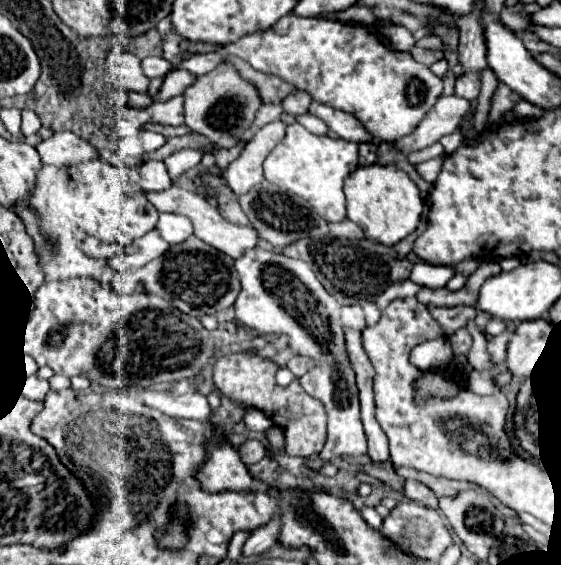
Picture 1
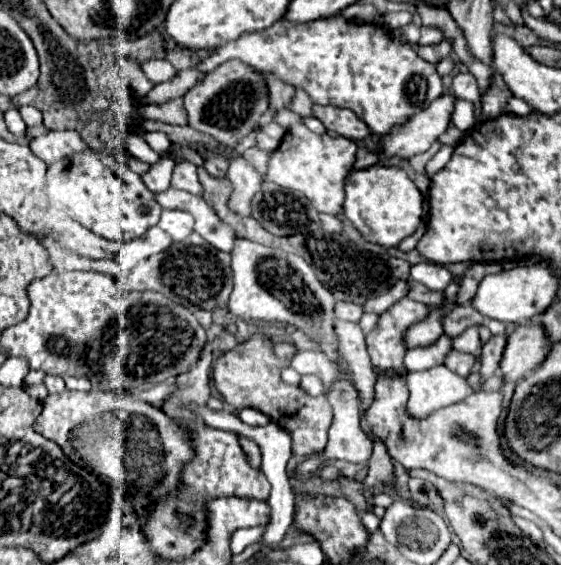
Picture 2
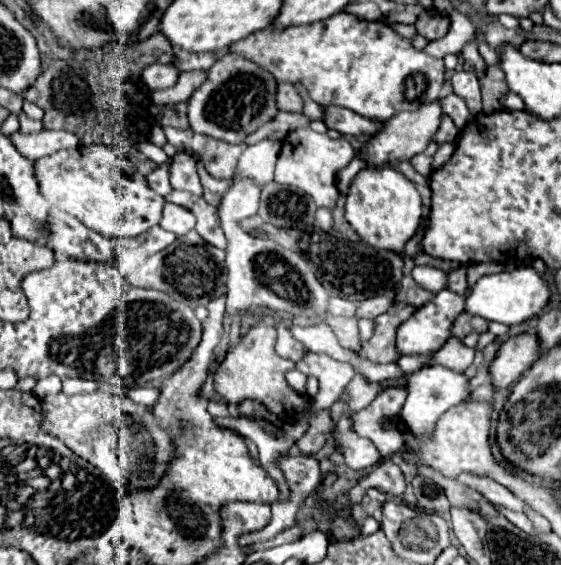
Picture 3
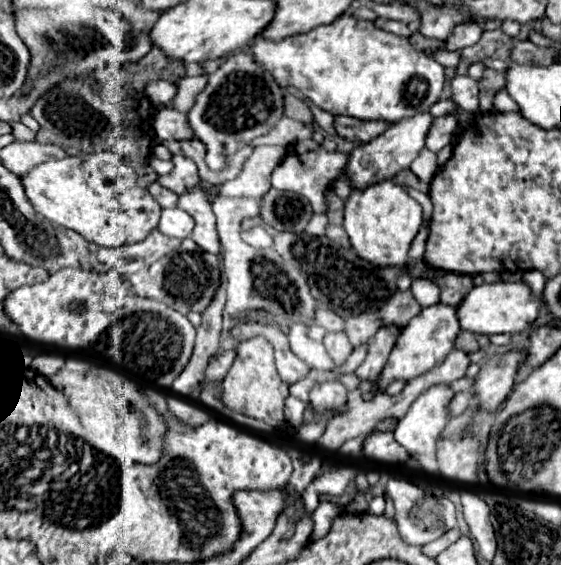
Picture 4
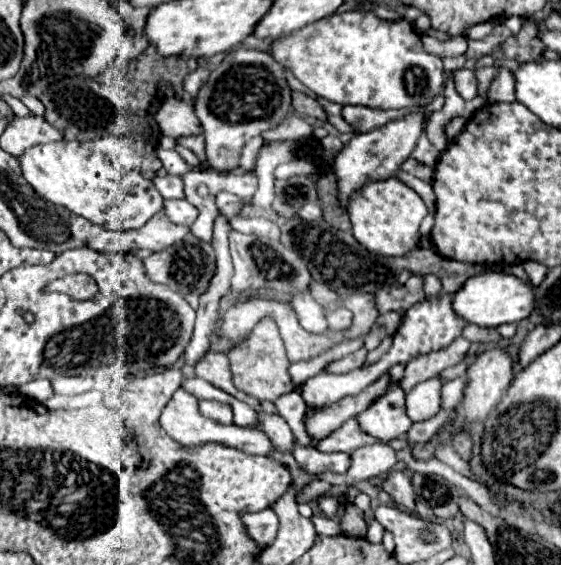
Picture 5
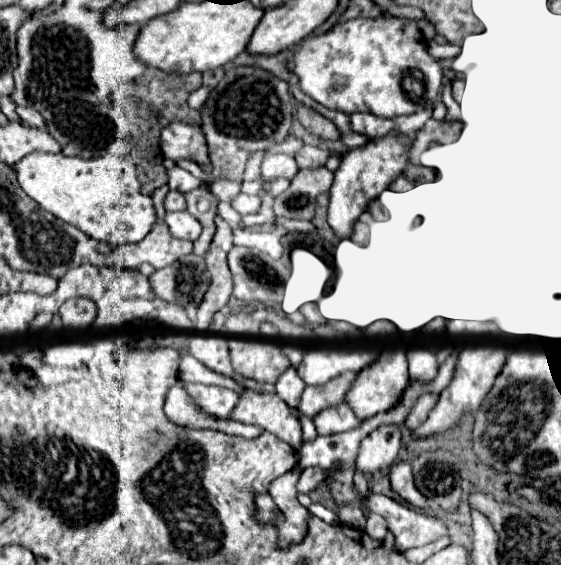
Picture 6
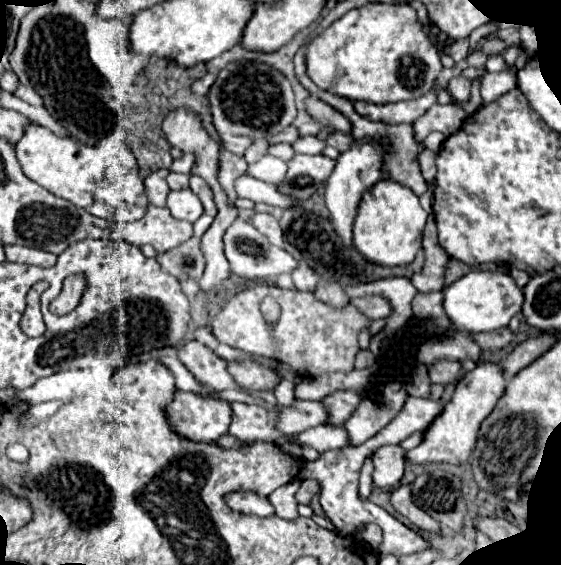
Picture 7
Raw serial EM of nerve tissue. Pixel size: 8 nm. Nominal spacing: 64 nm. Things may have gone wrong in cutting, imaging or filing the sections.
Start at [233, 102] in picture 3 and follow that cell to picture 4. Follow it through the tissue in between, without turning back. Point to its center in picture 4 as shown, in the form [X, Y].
[240, 102]

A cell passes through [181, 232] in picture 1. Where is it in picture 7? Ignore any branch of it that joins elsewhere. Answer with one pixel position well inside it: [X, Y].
[185, 205]

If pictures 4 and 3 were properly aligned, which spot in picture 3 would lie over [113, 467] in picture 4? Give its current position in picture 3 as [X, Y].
[109, 483]

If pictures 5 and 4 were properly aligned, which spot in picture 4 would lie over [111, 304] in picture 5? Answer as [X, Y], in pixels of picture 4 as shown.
[106, 324]

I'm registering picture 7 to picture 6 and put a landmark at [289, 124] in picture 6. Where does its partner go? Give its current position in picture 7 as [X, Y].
[289, 111]

